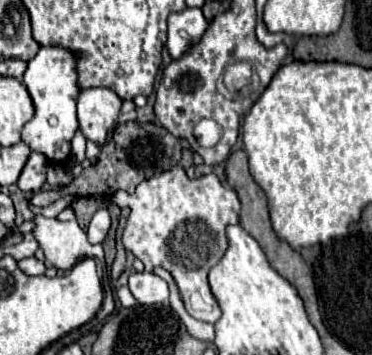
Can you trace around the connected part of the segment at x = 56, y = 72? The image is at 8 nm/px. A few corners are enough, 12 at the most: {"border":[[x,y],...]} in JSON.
{"border":[[39,48],[23,78],[35,116],[21,140],[51,166],[79,130],[77,56]]}

